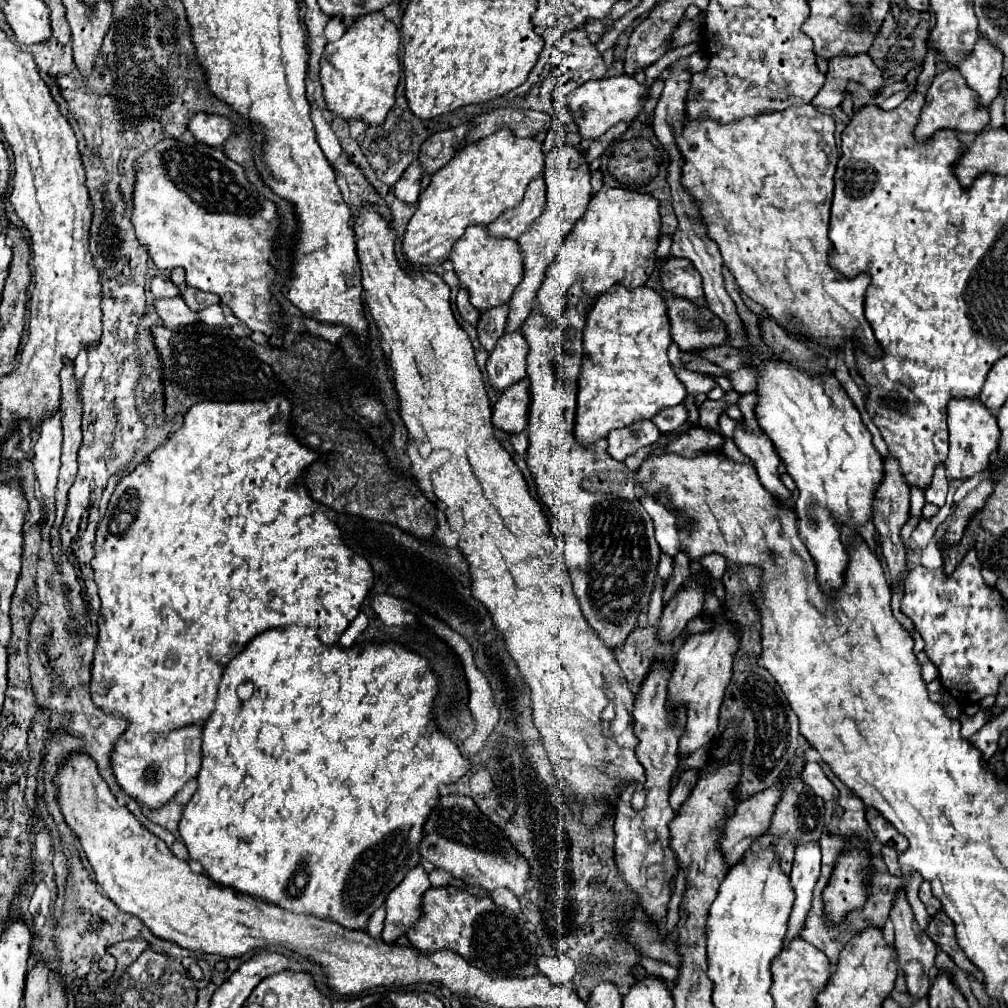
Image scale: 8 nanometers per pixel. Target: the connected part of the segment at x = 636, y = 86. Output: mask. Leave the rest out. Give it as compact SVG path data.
M618 75L618 77L584 83L582 87L578 87L570 95L566 95L564 103L556 103L556 99L554 99L554 109L562 109L562 107L570 109L580 127L580 135L586 139L598 139L600 135L604 135L610 127L614 127L620 121L630 125L644 111L646 99L648 99L646 85L638 83L630 75Z

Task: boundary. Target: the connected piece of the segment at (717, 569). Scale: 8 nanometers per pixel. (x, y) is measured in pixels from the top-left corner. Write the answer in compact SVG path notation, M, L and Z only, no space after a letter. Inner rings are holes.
M710 554L700 561L702 566L709 572L712 579L721 581L726 572L725 558L719 554Z

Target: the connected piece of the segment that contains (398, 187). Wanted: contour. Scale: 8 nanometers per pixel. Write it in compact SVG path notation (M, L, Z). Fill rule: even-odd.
M416 161L412 163L404 175L400 177L400 181L394 185L394 193L396 197L400 197L402 201L406 203L416 203L418 197L420 197L420 191L422 191L422 177L424 177L424 169L422 165Z

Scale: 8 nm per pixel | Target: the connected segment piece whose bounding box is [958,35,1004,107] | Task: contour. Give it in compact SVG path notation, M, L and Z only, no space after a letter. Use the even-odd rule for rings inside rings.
M980 35L974 49L958 63L958 71L964 75L968 87L980 95L980 103L988 107L1000 89L1004 55L994 43Z

